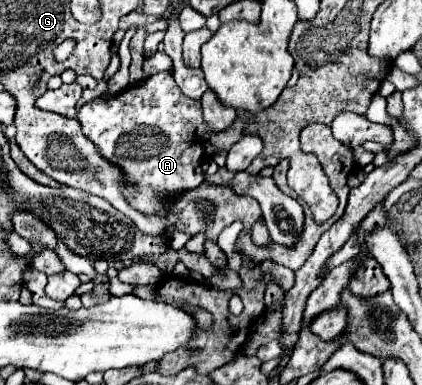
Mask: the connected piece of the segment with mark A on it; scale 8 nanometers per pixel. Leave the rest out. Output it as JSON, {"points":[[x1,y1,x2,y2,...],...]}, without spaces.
{"points":[[160,72,140,84,128,86,110,100,94,98,86,102,79,109,77,119,84,134,100,148,100,154,124,170,126,180,132,184,132,192,126,194,126,200,144,214,164,214,174,194,194,188,204,180,196,174,200,158,204,162,220,150,230,150,244,136,246,126,254,122,254,114,248,114,248,110,238,110,236,114,232,130,212,134,212,140,206,140,196,128,204,126,200,100,184,96,172,72]]}

